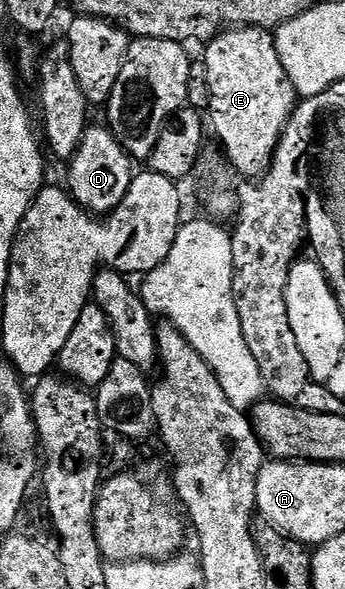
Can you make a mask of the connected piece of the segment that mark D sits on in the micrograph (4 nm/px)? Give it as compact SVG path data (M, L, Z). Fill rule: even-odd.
M104 125L95 126L86 129L83 140L79 144L72 162L68 163L69 183L67 183L67 189L73 195L73 198L77 201L77 205L81 207L82 211L94 216L107 216L112 210L116 210L117 205L123 200L123 196L127 196L129 186L133 183L135 177L135 169L133 170L135 162L134 159L130 158L129 153L117 143L115 136L110 130Z

